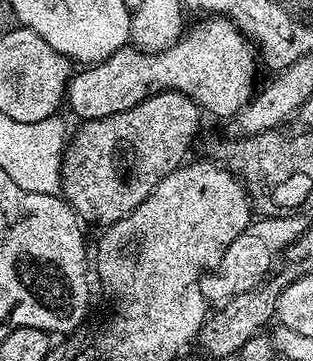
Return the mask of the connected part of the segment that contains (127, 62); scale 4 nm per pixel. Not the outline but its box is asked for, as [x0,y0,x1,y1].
[66,16,258,120]

